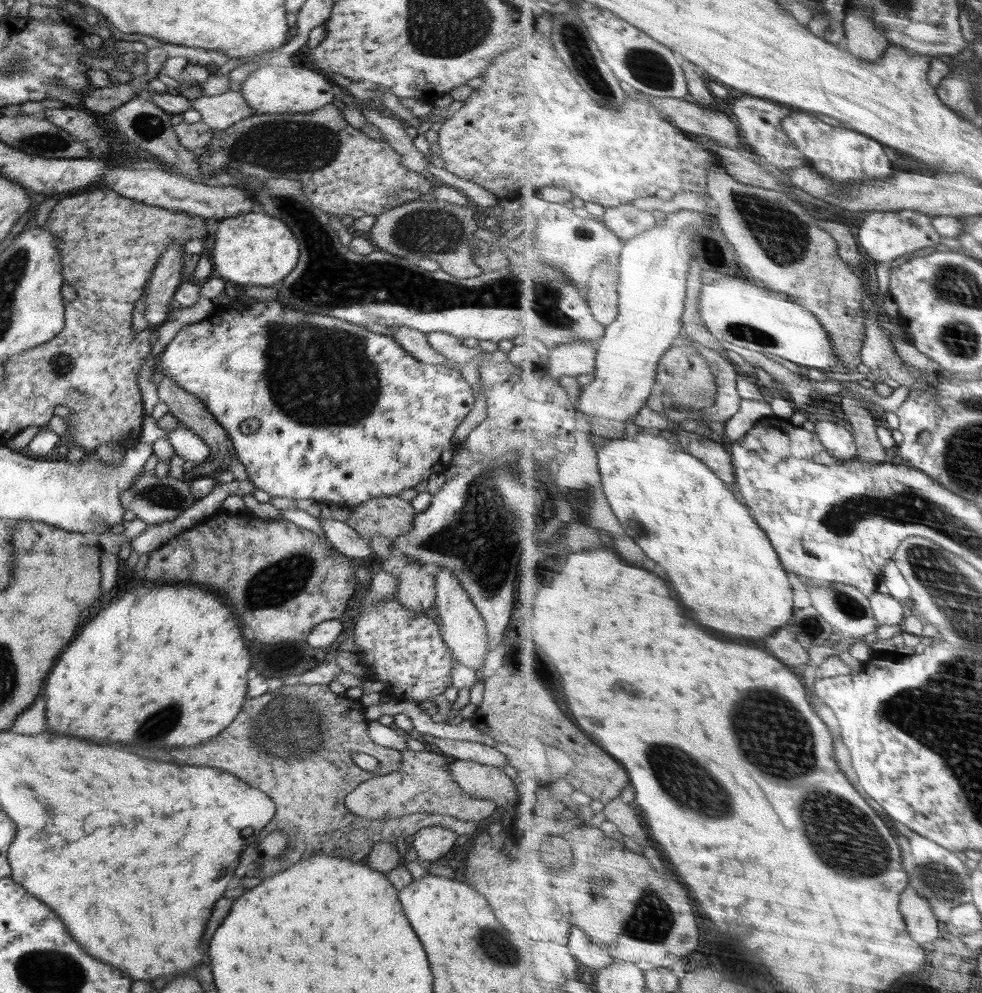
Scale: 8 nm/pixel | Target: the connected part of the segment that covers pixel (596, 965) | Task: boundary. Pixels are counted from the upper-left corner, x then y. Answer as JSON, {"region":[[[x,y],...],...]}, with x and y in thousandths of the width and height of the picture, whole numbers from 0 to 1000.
{"region":[[[590,933],[582,936],[579,955],[590,967],[594,976],[605,976],[607,979],[626,971],[626,963],[619,959],[619,953],[605,949],[602,942]]]}

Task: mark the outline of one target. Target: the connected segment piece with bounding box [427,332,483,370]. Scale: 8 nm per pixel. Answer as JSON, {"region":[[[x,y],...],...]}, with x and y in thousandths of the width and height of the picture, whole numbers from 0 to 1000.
{"region":[[[439,335],[435,338],[435,342],[442,352],[454,359],[456,369],[460,369],[465,373],[468,373],[481,362],[485,362],[487,358],[492,355],[489,349],[474,348],[470,342],[453,335]]]}

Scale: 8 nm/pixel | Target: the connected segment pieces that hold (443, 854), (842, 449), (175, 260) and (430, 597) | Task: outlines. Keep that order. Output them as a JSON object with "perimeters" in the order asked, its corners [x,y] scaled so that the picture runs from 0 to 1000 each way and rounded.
{"perimeters":[[[[450,831],[436,832],[424,838],[416,848],[424,856],[428,868],[436,866],[438,869],[448,869],[456,862],[464,844],[465,840]]],[[[845,423],[834,424],[831,433],[845,457],[855,464],[868,464],[875,459],[875,448],[866,432]]],[[[177,245],[163,257],[152,280],[147,322],[153,331],[160,331],[171,322],[174,302],[184,285],[185,271],[186,252]]],[[[401,557],[393,563],[389,574],[406,584],[402,600],[407,609],[422,616],[440,617],[443,611],[443,580],[428,573],[428,566]]]]}

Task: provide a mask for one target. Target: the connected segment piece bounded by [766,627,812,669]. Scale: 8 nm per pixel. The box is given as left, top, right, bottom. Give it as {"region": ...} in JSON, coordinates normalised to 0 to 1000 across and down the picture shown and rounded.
{"region":[[[802,631],[782,642],[780,649],[802,671],[818,674],[827,665],[825,655],[813,647],[812,638]]]}

